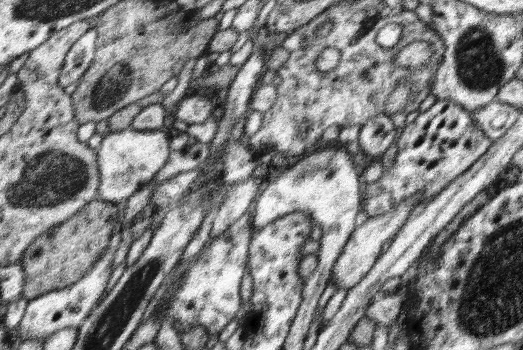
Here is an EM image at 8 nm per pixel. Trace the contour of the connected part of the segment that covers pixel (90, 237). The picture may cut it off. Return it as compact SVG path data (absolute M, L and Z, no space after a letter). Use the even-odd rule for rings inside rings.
M99 198L88 202L78 213L61 224L52 226L31 241L26 254L19 263L25 272L23 297L29 301L47 294L51 290L61 290L79 282L106 249L111 238L111 230L117 222L119 206Z

